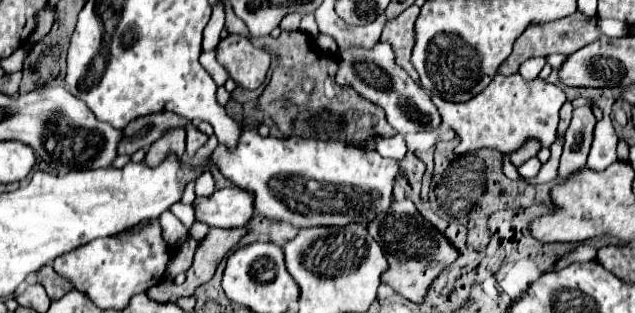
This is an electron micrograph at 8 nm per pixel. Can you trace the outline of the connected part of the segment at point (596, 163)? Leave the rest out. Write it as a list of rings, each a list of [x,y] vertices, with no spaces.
[[[593,99],[592,103],[603,111],[603,117],[596,123],[594,129],[594,141],[588,153],[588,167],[594,171],[602,171],[608,165],[616,161],[616,143],[618,137],[614,137],[614,127],[610,114],[614,99]]]

